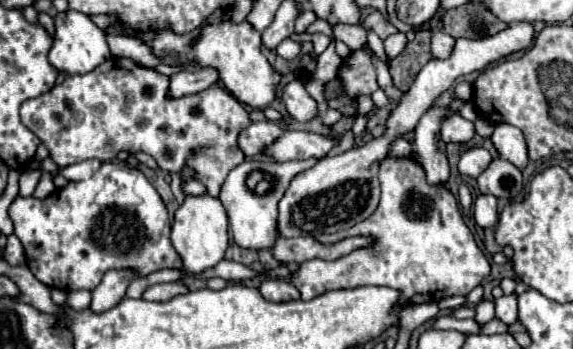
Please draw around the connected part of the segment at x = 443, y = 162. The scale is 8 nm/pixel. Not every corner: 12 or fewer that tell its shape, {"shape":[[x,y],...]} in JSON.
{"shape":[[433,106],[415,126],[413,146],[429,184],[449,178],[437,132],[453,110]]}

